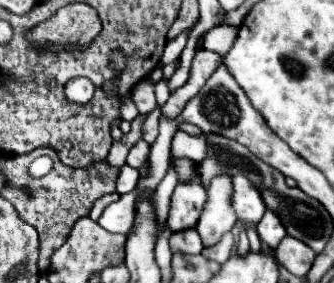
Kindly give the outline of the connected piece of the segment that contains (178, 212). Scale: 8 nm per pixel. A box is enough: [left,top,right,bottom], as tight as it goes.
[167,176,205,232]

